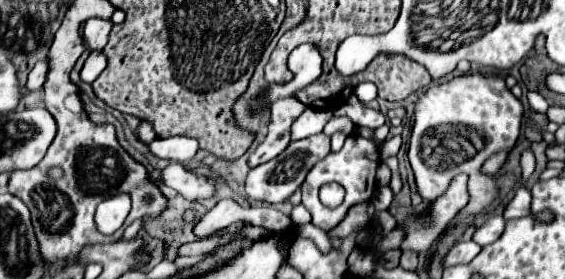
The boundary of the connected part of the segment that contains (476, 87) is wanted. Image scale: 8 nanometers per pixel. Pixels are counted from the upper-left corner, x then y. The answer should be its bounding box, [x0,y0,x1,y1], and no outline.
[408,74,522,200]

